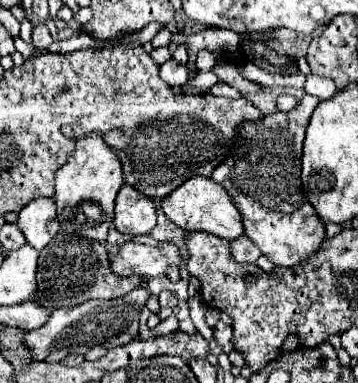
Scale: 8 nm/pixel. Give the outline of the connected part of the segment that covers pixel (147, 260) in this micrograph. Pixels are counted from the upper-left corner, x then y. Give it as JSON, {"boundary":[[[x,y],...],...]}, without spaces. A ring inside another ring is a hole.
{"boundary":[[[125,242],[117,254],[107,256],[111,272],[117,276],[163,276],[167,266],[179,266],[181,258],[173,244],[151,248],[145,244]]]}

